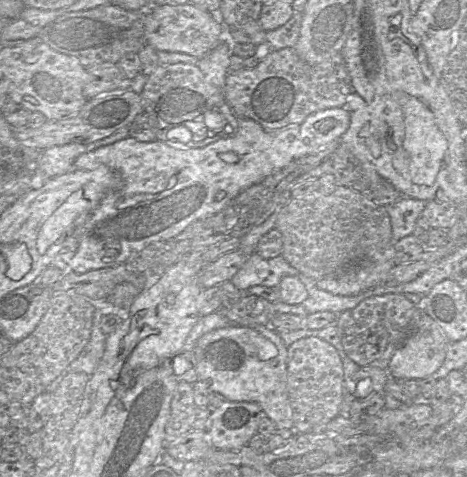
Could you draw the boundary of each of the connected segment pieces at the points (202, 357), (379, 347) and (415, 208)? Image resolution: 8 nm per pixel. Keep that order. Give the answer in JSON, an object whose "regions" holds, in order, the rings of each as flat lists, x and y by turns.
{"regions":[[[231,324,212,330,199,338,193,349,195,370,199,380,205,382,211,391,222,394,226,400,257,402,265,415,273,420,277,429,294,429,287,392,287,347,279,333,271,326]],[[405,294,372,296,356,307,338,314,336,325,345,353,359,366,372,365,388,369,394,352,417,328,419,307]],[[402,196,397,202,385,206,391,221,393,242,413,233,425,205,425,201]]]}

